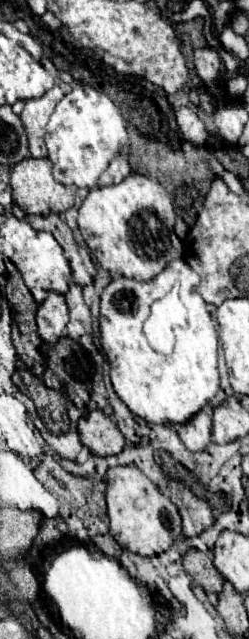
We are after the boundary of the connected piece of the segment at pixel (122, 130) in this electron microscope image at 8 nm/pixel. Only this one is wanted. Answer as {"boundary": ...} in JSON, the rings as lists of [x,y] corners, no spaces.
{"boundary":[[[102,81],[102,92],[88,87],[88,85],[74,85],[72,91],[68,95],[62,97],[62,101],[56,105],[48,125],[46,125],[46,147],[48,147],[48,159],[52,161],[52,173],[54,179],[58,179],[60,183],[66,185],[76,185],[82,189],[92,189],[98,181],[98,177],[102,175],[102,171],[108,167],[110,159],[118,155],[120,147],[126,145],[126,125],[124,119],[120,115],[121,109],[118,103],[110,101],[104,93],[104,81]]]}

